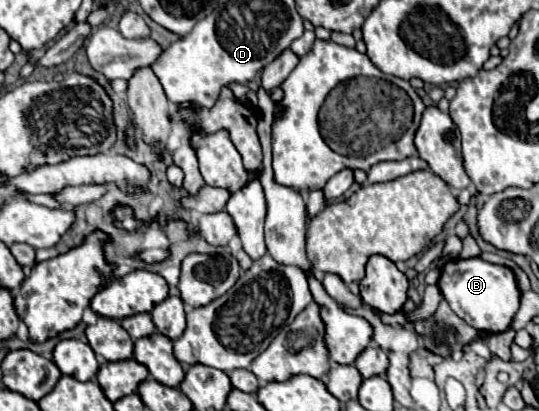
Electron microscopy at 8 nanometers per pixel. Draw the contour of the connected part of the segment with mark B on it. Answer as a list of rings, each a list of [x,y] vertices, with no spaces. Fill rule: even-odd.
[[[481,257],[447,261],[441,267],[439,289],[455,315],[459,315],[471,327],[485,331],[485,333],[505,331],[511,325],[511,321],[519,309],[521,293],[517,289],[513,271],[503,265],[487,263]]]

